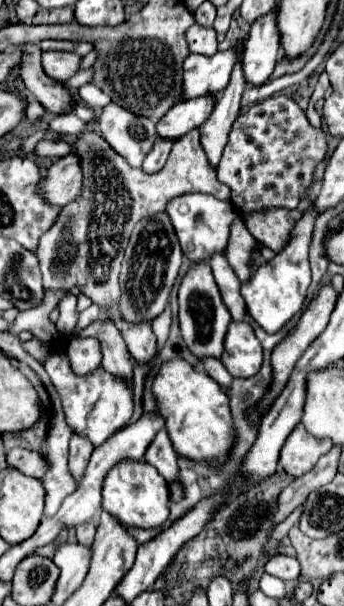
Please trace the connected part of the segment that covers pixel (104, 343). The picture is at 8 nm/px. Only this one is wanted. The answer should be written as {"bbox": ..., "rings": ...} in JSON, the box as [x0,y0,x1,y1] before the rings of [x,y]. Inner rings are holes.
{"bbox":[60,322,133,388],"rings":[[[93,322],[87,328],[83,328],[76,336],[64,334],[60,339],[72,340],[75,338],[91,337],[91,334],[99,334],[101,352],[103,352],[103,368],[111,372],[113,376],[125,380],[129,388],[133,388],[133,360],[131,354],[127,354],[127,346],[113,322]]]}

